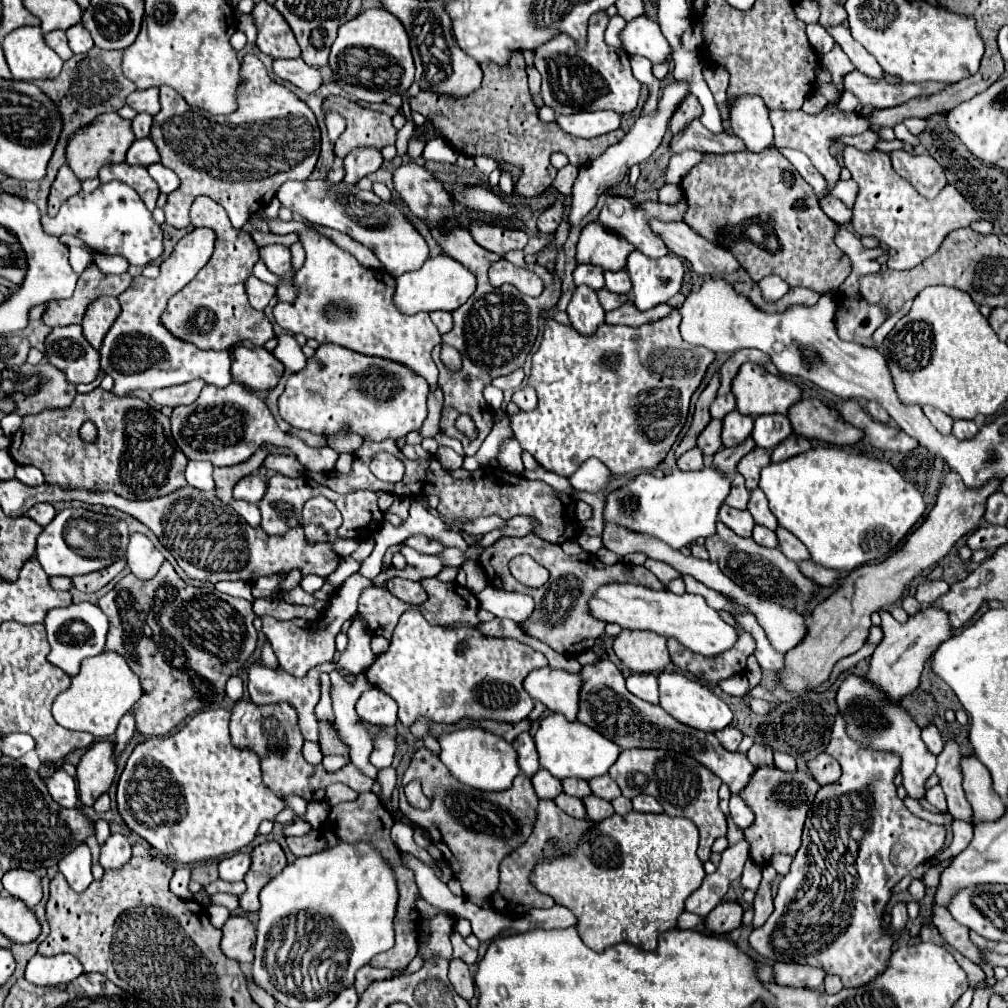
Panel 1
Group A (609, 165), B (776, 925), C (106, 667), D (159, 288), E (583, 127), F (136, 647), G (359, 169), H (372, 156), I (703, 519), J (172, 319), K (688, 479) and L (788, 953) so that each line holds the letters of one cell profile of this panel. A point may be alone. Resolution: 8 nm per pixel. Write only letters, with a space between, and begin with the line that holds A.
A
B L
C
D
E
F
G H
I K
J

